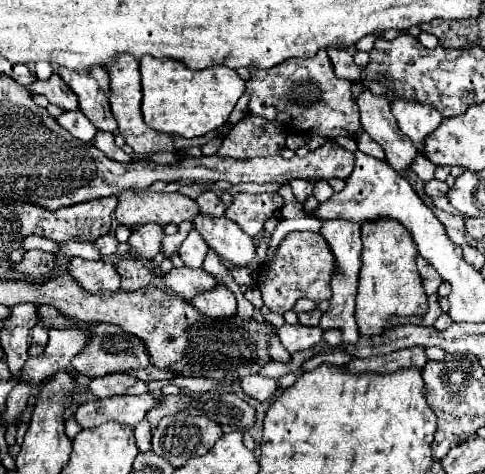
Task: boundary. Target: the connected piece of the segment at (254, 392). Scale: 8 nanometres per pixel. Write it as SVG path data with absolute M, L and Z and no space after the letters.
M251 375L241 379L241 389L245 395L257 399L257 401L267 401L271 395L277 393L279 381L263 377L263 375Z

